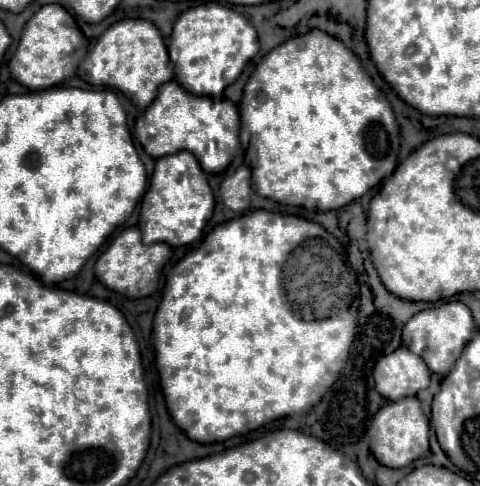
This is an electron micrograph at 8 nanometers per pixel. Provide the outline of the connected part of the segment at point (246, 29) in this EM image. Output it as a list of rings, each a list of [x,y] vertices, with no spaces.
[[[215,1],[201,3],[197,7],[187,9],[185,13],[179,15],[179,19],[173,25],[173,33],[169,37],[169,57],[175,69],[175,79],[193,95],[207,95],[215,97],[221,95],[227,85],[231,85],[247,65],[251,57],[259,51],[259,41],[257,41],[257,31],[255,27],[237,11],[227,9]]]

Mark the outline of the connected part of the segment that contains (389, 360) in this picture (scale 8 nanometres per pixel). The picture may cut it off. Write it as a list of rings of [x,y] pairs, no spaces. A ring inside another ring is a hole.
[[[399,347],[377,361],[373,379],[379,395],[389,401],[397,401],[429,387],[431,371],[421,357],[415,357],[409,349]]]

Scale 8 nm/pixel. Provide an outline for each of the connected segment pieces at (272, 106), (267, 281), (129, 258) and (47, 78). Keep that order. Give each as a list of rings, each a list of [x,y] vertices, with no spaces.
[[[319,29],[293,37],[263,57],[243,89],[239,115],[241,145],[253,171],[253,191],[283,205],[317,211],[341,209],[379,185],[397,165],[399,127],[389,101],[363,71],[357,55],[341,39]]]
[[[257,209],[217,225],[203,238],[197,248],[188,252],[179,263],[171,267],[165,279],[163,299],[153,319],[157,371],[162,392],[165,393],[165,403],[169,403],[169,413],[173,421],[177,423],[179,429],[183,429],[189,435],[189,439],[199,443],[215,443],[235,435],[245,435],[269,421],[289,417],[293,413],[307,413],[313,405],[321,401],[327,389],[337,381],[349,357],[349,349],[357,327],[357,309],[359,309],[359,285],[355,273],[347,265],[347,253],[341,247],[341,243],[319,223],[307,221],[297,215]]]
[[[127,227],[107,245],[107,249],[97,259],[95,277],[111,291],[117,291],[129,299],[141,299],[141,297],[151,295],[157,289],[161,269],[165,261],[169,259],[169,255],[171,255],[169,245],[163,245],[163,243],[143,245],[139,227]]]
[[[43,5],[27,21],[19,47],[9,61],[9,71],[21,85],[39,91],[61,85],[65,79],[73,77],[85,53],[87,45],[83,43],[83,33],[75,19],[61,5]]]

